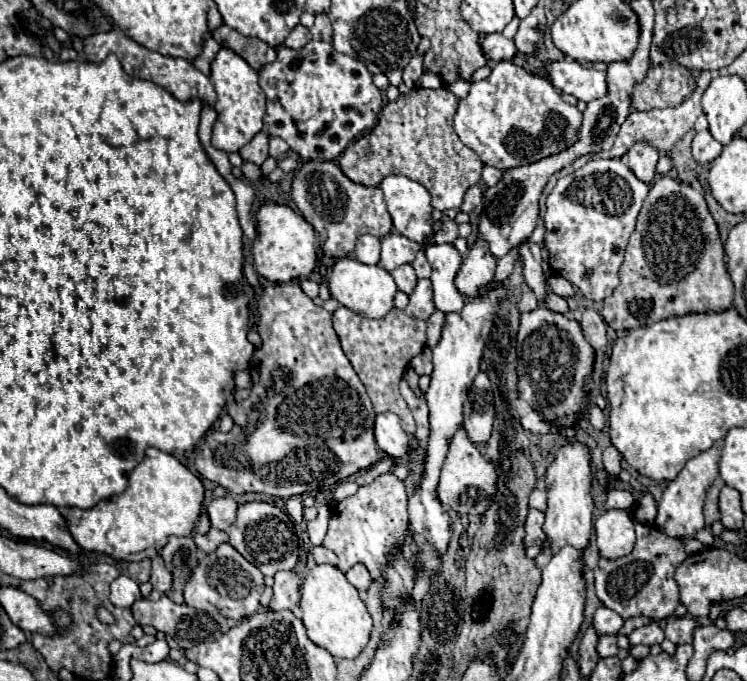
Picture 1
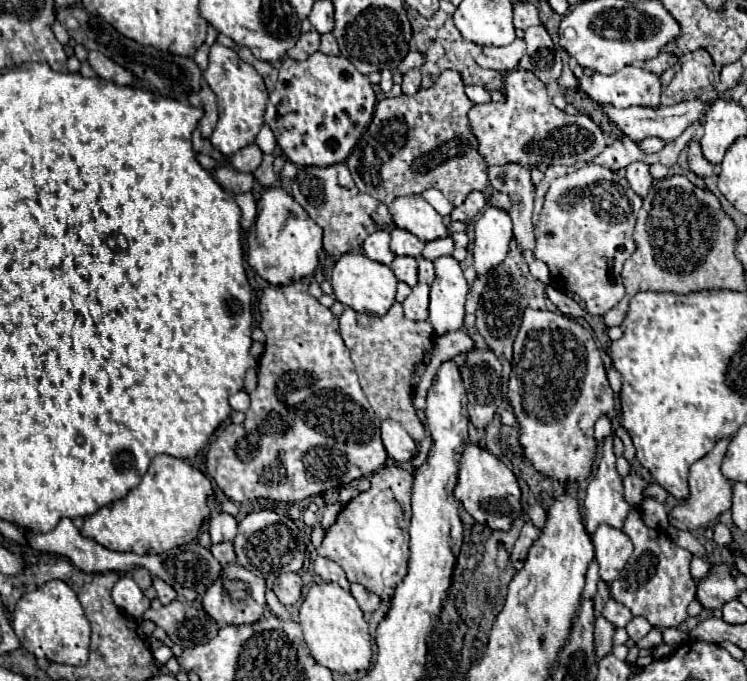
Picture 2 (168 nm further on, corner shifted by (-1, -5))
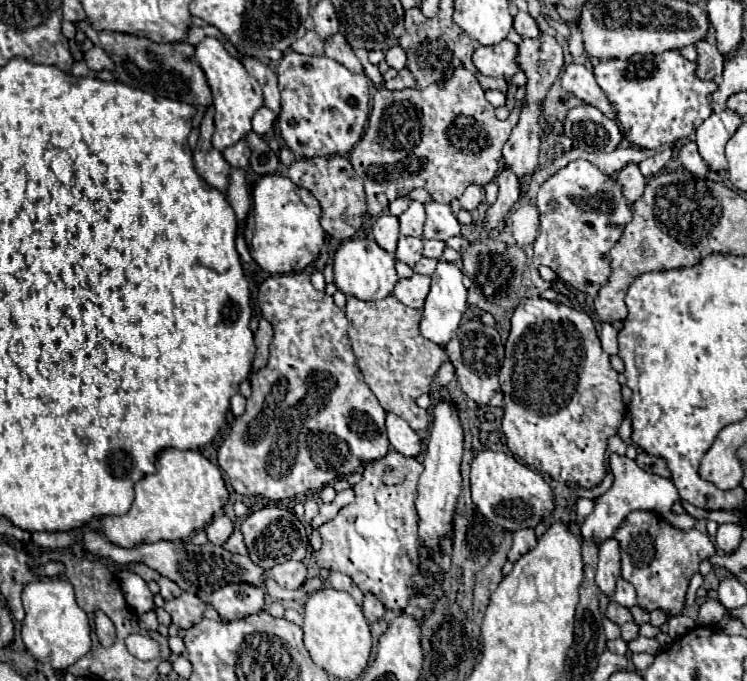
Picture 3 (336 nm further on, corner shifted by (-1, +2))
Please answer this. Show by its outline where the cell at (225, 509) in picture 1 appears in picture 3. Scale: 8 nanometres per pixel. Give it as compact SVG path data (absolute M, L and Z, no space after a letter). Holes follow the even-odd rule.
M221 514L221 516L213 518L213 522L205 528L205 532L207 532L209 542L213 542L213 544L225 544L227 538L231 536L231 532L233 532L233 522L231 522L229 516Z

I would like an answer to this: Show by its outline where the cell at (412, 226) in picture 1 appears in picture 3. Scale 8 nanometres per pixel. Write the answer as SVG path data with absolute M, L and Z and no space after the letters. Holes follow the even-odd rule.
M427 202L425 204L427 220L425 220L425 238L433 240L449 240L451 236L459 236L459 222L453 216L447 204Z

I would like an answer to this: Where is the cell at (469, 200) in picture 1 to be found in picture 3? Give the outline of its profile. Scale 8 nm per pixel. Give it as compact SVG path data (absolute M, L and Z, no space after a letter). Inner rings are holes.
M469 186L469 188L463 192L463 196L459 198L459 202L461 202L461 208L463 208L463 210L473 212L473 210L483 202L483 188L479 188L479 186Z

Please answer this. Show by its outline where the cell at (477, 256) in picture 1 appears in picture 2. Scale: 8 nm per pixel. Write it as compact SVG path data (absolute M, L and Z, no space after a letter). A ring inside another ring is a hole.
M489 205L485 213L475 223L475 247L473 265L479 275L497 267L509 251L509 241L513 237L511 217L505 209Z

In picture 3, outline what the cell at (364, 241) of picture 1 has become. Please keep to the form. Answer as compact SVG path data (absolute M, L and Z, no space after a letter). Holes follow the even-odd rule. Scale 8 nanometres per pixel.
M383 214L373 220L371 234L383 250L393 254L397 248L397 240L399 240L399 220L391 214Z

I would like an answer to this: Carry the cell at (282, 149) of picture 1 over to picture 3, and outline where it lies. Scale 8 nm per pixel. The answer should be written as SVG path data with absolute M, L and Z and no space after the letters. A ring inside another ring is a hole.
M259 108L257 114L253 116L253 132L257 132L259 136L265 136L267 132L273 130L275 126L275 120L277 120L277 114L271 112L269 108Z

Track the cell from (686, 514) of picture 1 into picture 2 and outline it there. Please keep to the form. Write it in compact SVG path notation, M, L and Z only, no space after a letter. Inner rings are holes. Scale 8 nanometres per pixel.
M719 439L715 443L715 447L697 463L691 465L689 469L689 499L683 503L679 503L677 507L673 507L673 511L669 513L669 523L677 529L685 529L685 531L695 531L699 527L707 527L711 521L715 521L721 513L731 509L731 481L721 473L721 461L725 457L729 439Z

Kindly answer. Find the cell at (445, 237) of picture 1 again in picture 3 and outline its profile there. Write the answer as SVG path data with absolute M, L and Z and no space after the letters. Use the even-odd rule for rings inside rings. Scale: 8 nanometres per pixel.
M423 240L423 256L427 256L427 258L437 258L439 260L445 248L447 246L441 240Z

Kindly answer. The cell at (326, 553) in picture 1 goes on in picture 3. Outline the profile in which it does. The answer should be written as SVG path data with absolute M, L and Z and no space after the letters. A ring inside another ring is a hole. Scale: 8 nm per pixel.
M329 570L329 578L327 578L327 582L329 582L329 586L333 586L335 590L345 590L345 592L349 592L349 594L355 598L355 602L361 604L361 600L363 600L363 592L353 584L353 580L351 580L347 574L337 572L337 570Z

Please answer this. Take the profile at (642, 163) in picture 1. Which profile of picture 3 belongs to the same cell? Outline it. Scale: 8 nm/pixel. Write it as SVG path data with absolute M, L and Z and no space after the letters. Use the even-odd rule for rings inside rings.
M627 164L625 168L621 168L619 176L617 176L617 182L621 184L623 188L623 194L635 202L641 194L643 194L643 188L645 188L645 176L641 174L639 170L639 164Z

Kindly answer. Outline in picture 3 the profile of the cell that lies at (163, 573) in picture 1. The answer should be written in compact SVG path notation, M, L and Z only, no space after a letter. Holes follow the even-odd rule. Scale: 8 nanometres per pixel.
M159 578L157 580L157 584L159 584L159 594L165 598L165 600L173 600L173 598L177 598L179 594L181 594L181 588L173 582L173 580L169 580L169 578Z

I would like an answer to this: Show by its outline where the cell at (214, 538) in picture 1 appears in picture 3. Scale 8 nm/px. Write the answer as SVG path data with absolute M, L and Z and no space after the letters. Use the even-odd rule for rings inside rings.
M235 530L235 532L231 534L231 538L223 544L223 548L229 550L229 552L233 552L233 554L247 554L247 548L245 548L245 544L243 544L243 534L241 534L239 530Z

